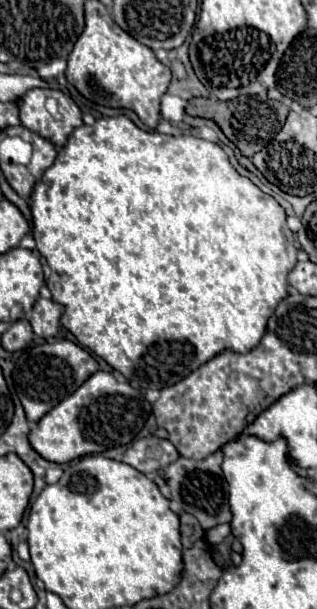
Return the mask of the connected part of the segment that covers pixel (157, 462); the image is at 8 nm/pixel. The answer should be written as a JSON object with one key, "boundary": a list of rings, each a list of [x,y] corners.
{"boundary":[[[143,437],[143,439],[133,441],[127,447],[127,451],[123,455],[123,463],[135,467],[141,473],[149,473],[149,471],[165,469],[177,457],[179,457],[179,453],[169,439]]]}

